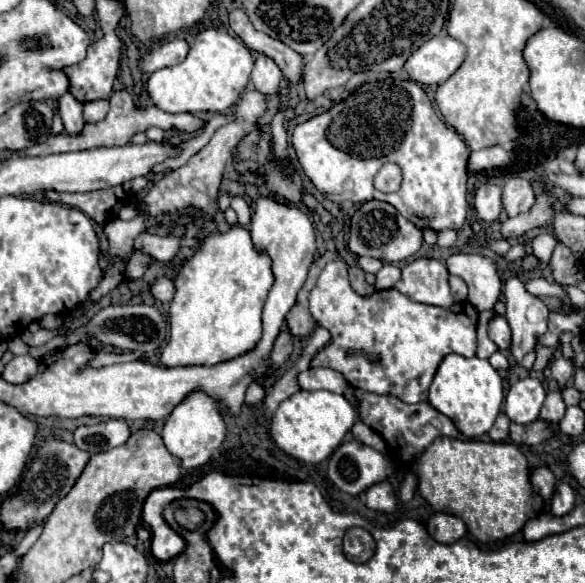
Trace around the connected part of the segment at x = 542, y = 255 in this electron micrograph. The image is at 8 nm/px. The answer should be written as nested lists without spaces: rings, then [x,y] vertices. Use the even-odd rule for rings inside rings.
[[[538,233],[536,237],[530,239],[532,253],[534,253],[540,261],[544,261],[544,263],[548,263],[548,259],[550,259],[556,243],[558,243],[558,241],[556,241],[556,237],[554,237],[552,233]]]

